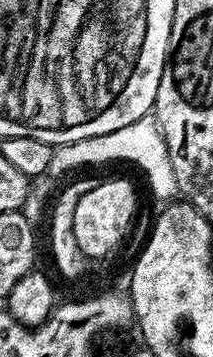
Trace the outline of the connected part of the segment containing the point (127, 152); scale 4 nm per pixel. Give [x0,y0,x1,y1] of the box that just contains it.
[46,118,176,202]

